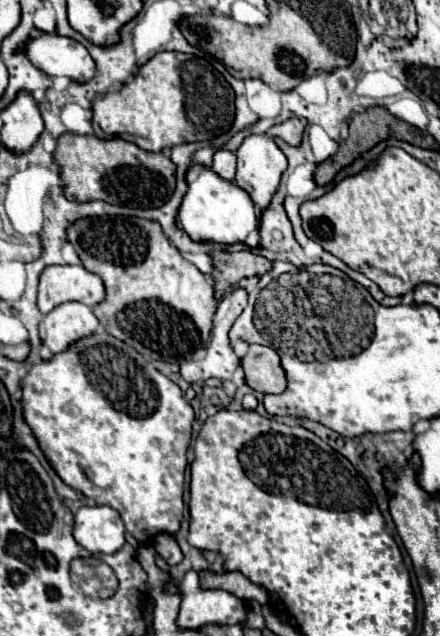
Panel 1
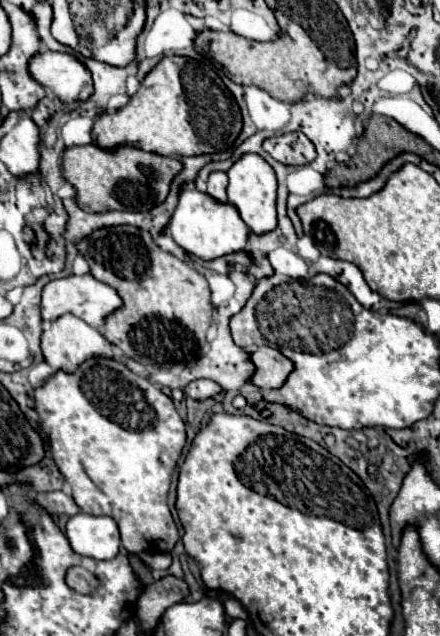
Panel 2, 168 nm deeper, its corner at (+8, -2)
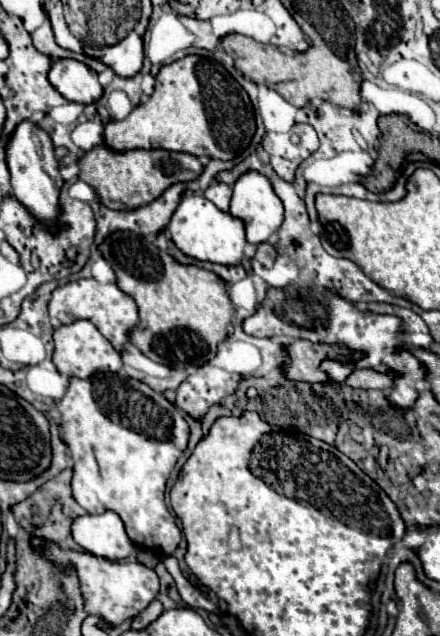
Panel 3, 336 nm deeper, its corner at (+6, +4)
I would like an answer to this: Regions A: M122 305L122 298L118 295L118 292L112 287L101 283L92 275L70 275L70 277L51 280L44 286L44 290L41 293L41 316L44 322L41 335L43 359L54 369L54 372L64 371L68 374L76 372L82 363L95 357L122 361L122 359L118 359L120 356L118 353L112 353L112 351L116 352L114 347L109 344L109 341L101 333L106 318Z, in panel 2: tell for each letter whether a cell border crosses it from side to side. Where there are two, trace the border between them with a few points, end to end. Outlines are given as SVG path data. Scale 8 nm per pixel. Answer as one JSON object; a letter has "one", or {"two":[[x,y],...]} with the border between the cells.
{"A":{"two":[[44,323],[54,320],[64,313],[70,313],[100,330]]}}

